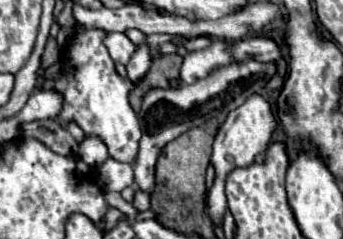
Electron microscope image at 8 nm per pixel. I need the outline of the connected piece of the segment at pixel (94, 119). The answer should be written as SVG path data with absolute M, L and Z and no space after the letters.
M76 25L74 37L64 47L62 75L54 81L54 89L62 95L62 109L58 113L60 123L76 123L86 137L98 137L108 147L108 155L122 163L132 163L138 155L140 125L136 113L128 103L128 95L134 83L120 77L108 49L104 45L106 31L86 29Z

